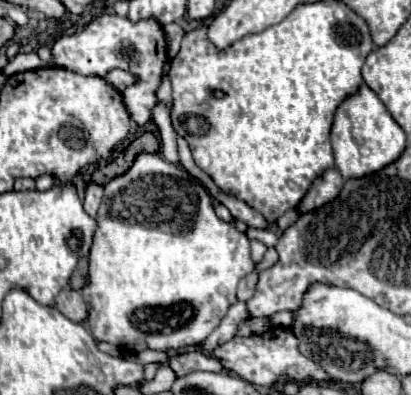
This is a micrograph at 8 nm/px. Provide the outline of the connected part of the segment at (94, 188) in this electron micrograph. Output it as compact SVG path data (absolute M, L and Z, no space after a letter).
M88 181L86 183L86 193L84 193L84 209L90 217L96 217L100 199L102 199L102 185L98 185L94 181Z

